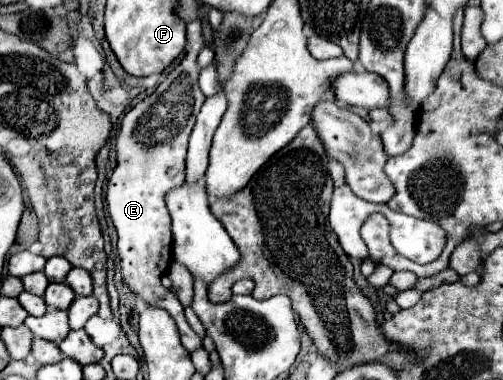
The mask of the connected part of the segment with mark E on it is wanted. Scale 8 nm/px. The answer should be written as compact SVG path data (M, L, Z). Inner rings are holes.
M201 19L187 23L187 51L181 63L167 75L167 79L137 103L121 121L121 131L117 135L117 167L109 179L107 205L117 229L117 253L123 273L123 281L129 289L139 295L145 303L169 311L175 319L183 347L193 353L201 347L201 337L185 321L183 307L179 299L161 285L161 277L171 265L171 217L165 205L165 195L185 183L185 155L195 117L205 101L199 91L199 67L197 55L205 47L201 33Z

